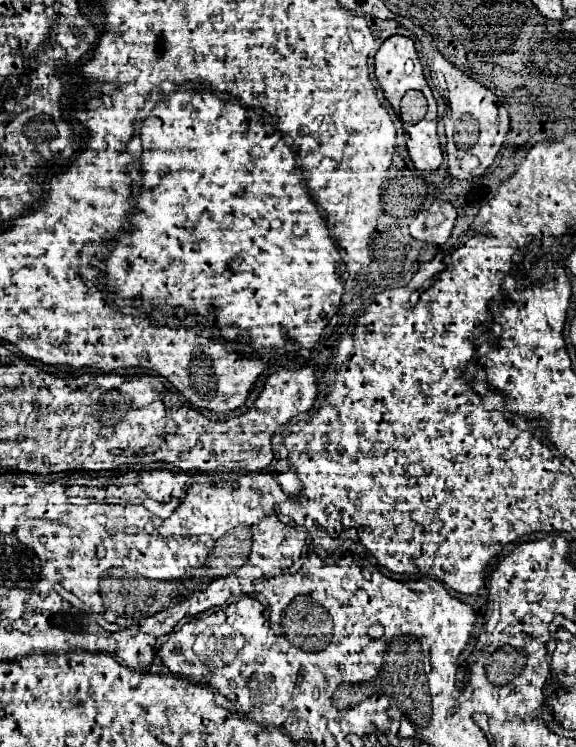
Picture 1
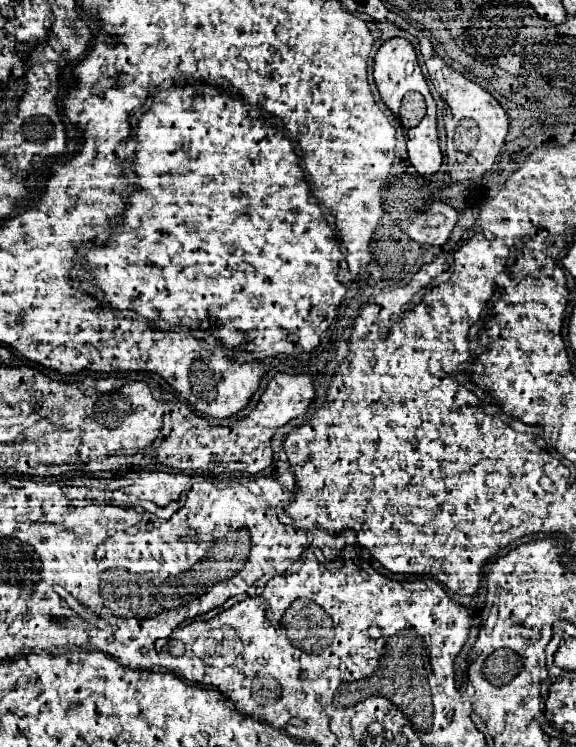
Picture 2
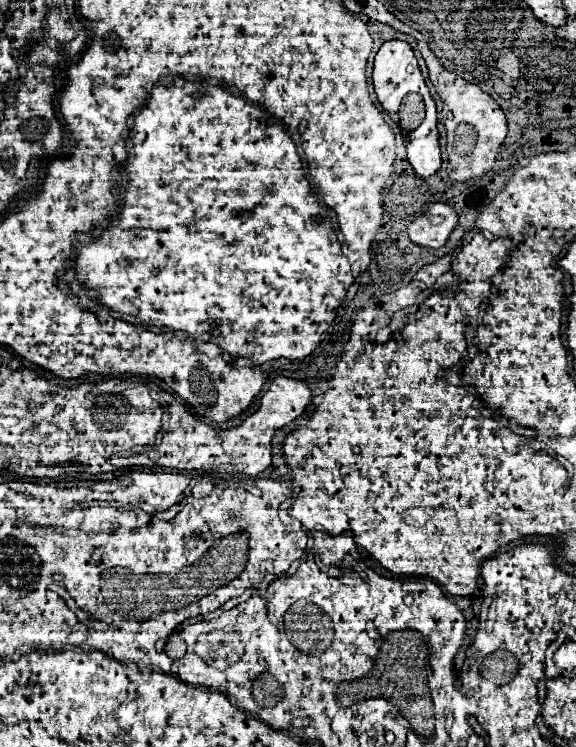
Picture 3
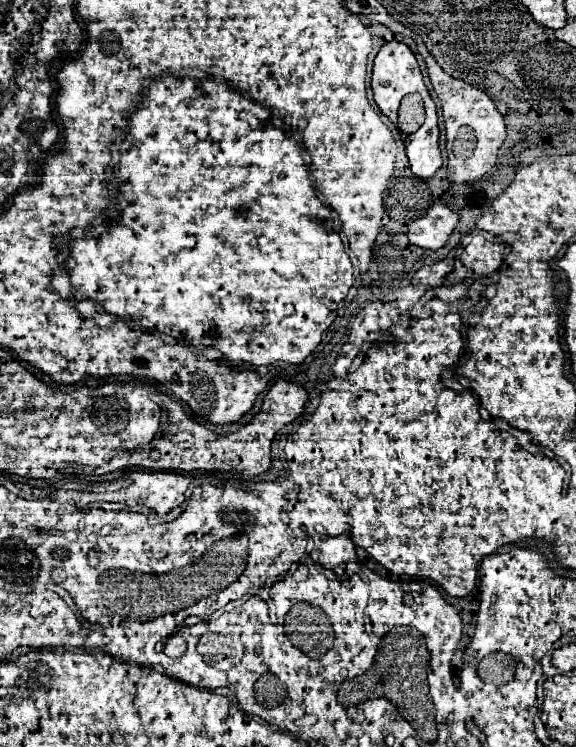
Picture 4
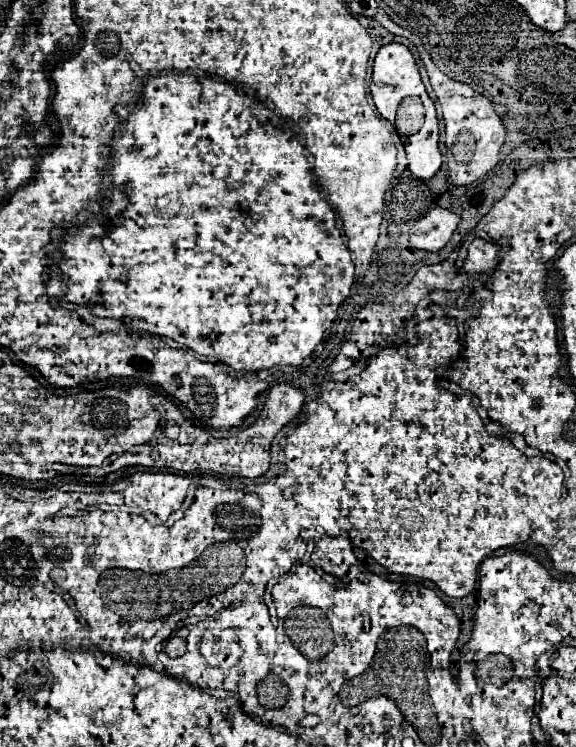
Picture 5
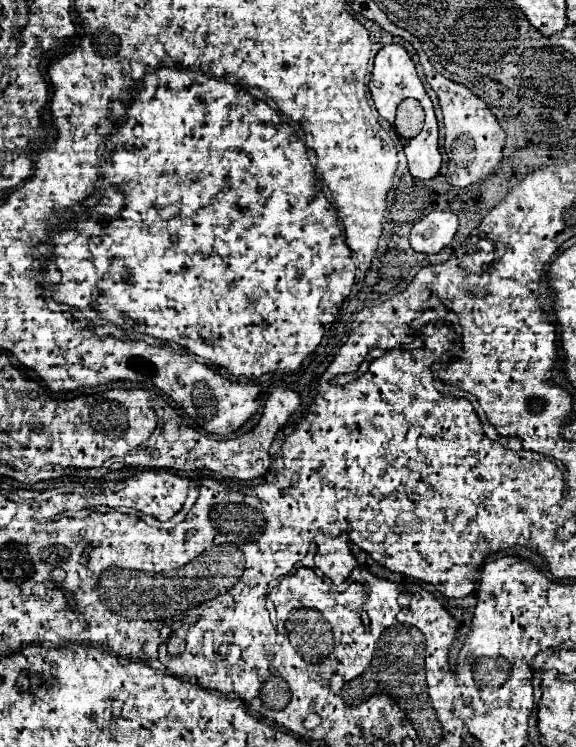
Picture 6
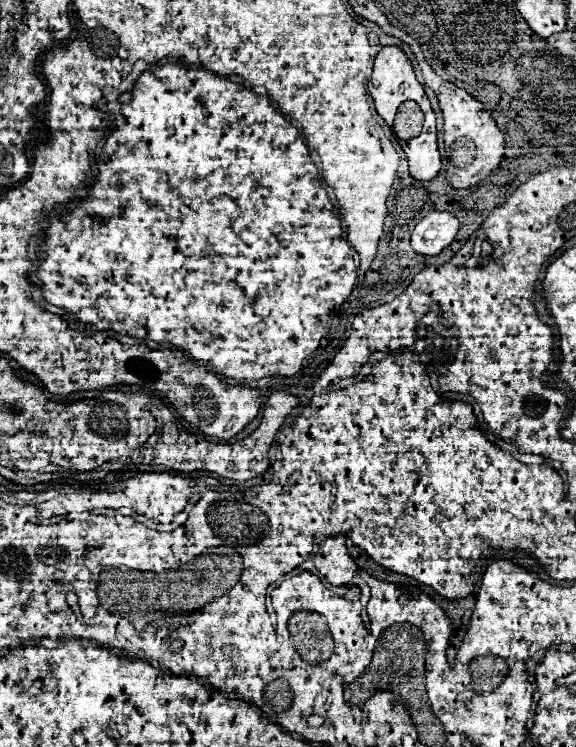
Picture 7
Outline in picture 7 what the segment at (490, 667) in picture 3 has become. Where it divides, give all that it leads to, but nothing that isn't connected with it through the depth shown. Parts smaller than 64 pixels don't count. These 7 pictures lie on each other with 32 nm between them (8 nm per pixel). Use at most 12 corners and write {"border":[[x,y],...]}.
{"border":[[498,656],[472,660],[474,690],[496,690],[510,670]]}

